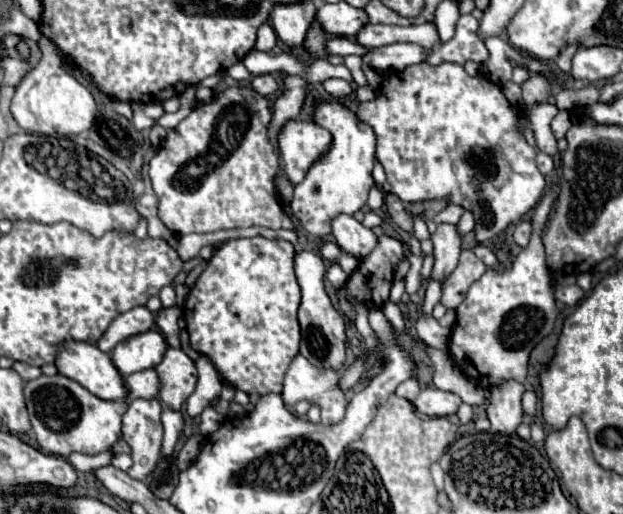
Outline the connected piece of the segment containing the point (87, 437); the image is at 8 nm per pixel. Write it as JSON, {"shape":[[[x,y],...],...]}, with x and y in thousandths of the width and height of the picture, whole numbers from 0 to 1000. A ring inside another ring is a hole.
{"shape":[[[66,730],[53,741],[43,741],[40,784],[50,831],[59,846],[59,862],[72,881],[98,889],[108,889],[117,877],[156,885],[165,877],[178,877],[181,866],[194,854],[194,811],[204,800],[204,784],[165,780],[104,730]]]}

